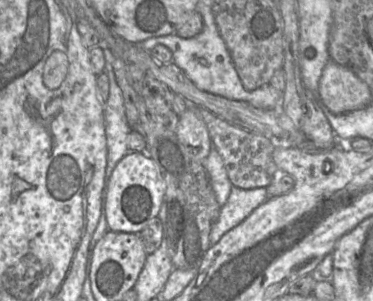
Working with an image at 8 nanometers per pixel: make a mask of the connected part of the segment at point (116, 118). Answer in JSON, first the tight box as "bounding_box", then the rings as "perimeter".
{"bounding_box":[104,46,131,181],"perimeter":[[[108,46],[105,50],[104,72],[109,78],[109,97],[104,107],[104,128],[107,143],[105,181],[109,181],[117,163],[129,152],[127,136],[131,131],[128,124],[122,89],[113,70],[113,57],[117,55]]]}

